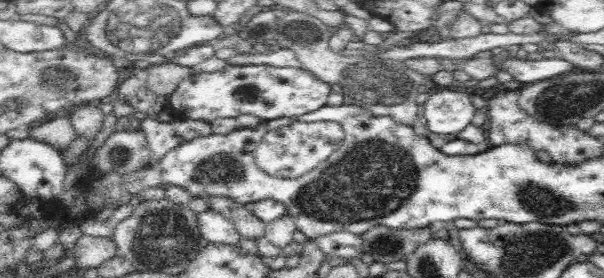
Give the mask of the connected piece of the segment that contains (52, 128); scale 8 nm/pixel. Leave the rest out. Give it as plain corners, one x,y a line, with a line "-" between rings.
67,117
43,122
40,126
30,128
29,133
31,138
45,142
61,152
77,137

